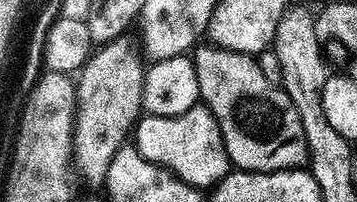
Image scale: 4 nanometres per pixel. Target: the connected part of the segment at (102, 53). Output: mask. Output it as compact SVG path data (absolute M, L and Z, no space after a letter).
M127 35L100 44L87 58L77 77L75 148L78 160L91 181L106 182L113 155L128 140L143 108L145 57Z

